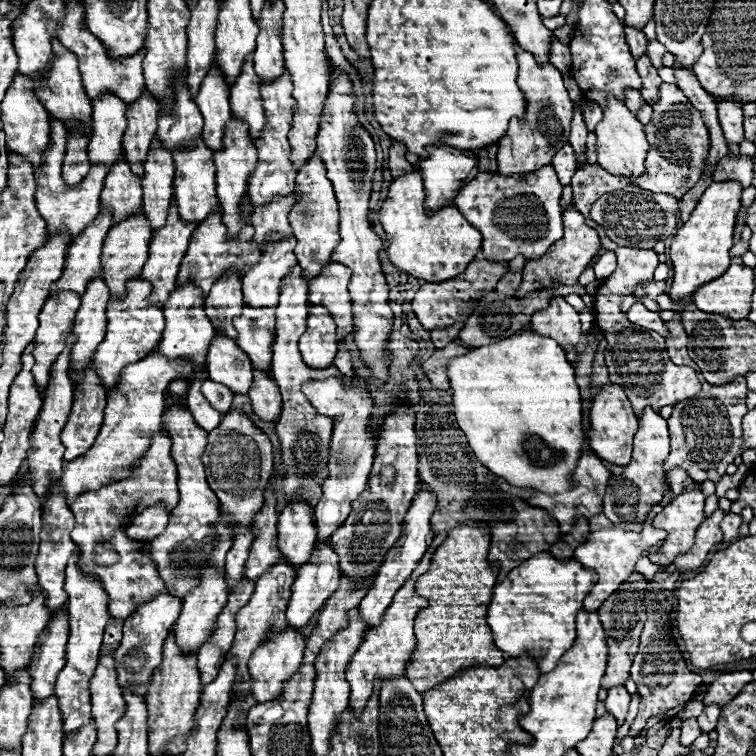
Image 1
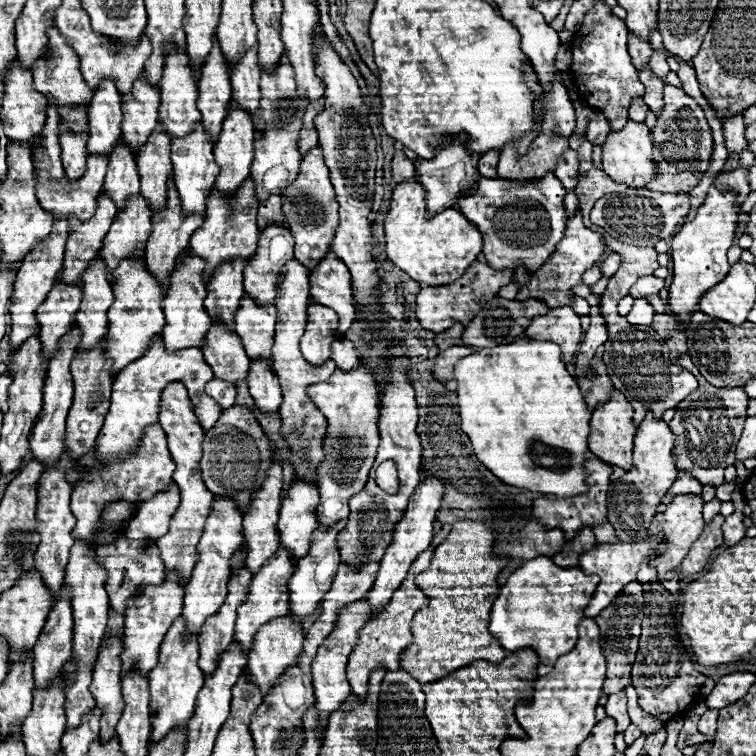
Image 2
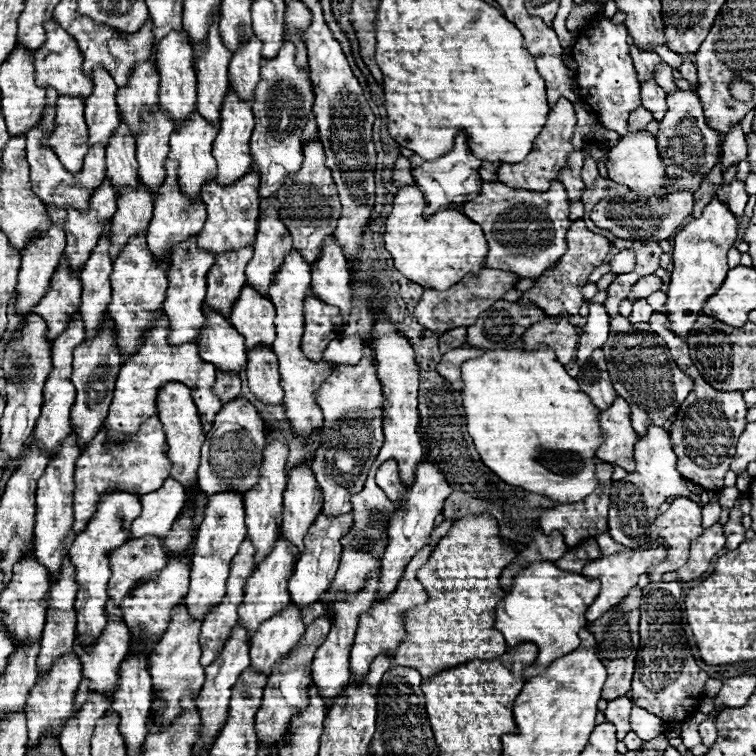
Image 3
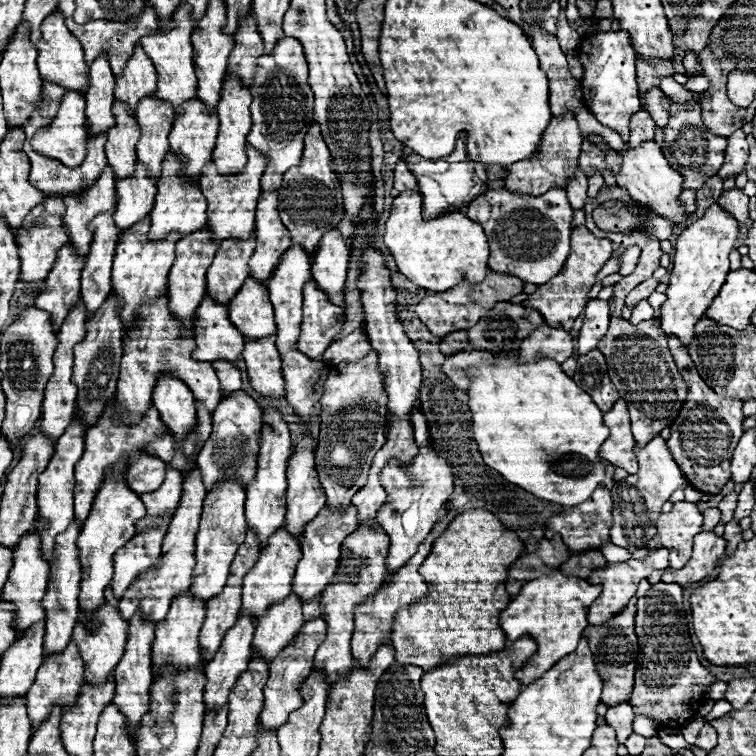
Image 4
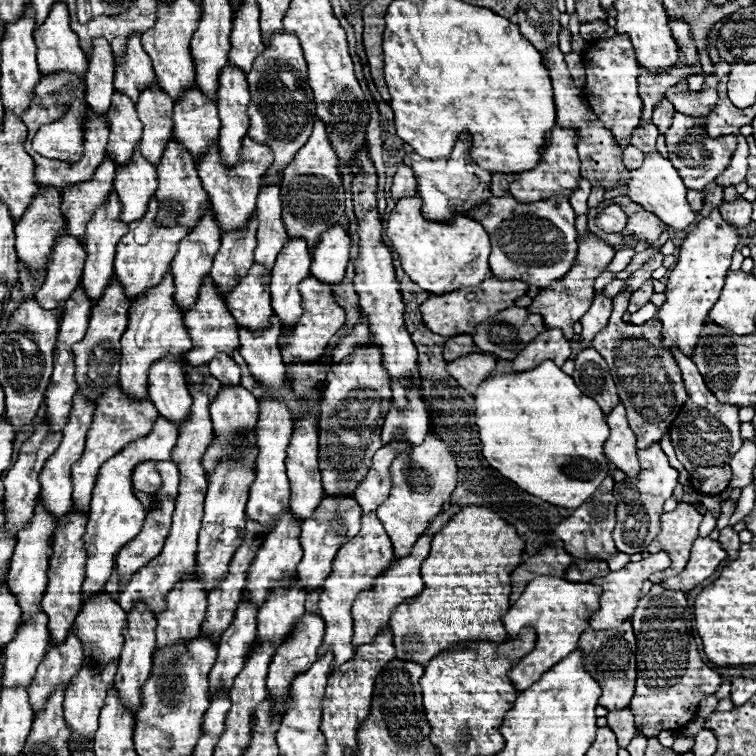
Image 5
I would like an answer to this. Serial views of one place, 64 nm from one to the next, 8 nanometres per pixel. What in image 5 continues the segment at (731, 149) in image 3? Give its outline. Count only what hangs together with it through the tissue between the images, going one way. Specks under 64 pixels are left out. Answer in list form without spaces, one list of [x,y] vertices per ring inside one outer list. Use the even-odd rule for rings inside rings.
[[[736,134],[738,138],[738,146],[730,158],[730,164],[728,168],[716,178],[716,184],[718,186],[736,186],[740,184],[744,178],[746,178],[746,158],[748,158],[748,144],[746,144],[746,138],[742,134]]]

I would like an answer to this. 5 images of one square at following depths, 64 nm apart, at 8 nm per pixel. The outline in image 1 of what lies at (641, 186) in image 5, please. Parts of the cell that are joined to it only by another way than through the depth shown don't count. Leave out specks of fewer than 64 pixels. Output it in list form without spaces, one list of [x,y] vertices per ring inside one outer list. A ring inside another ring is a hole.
[[[608,96],[606,100],[608,100],[608,104],[604,110],[604,118],[598,122],[598,126],[594,130],[598,164],[618,176],[626,176],[626,178],[638,176],[640,172],[644,172],[644,158],[650,148],[646,134],[644,134],[644,126],[636,120],[636,116],[626,108],[624,102],[620,102],[614,96]]]

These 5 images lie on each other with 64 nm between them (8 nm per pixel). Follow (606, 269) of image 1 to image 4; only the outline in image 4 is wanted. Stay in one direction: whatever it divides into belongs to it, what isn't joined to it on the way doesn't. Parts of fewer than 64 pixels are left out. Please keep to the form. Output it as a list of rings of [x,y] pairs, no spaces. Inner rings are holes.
[[[638,246],[628,247],[620,256],[620,270],[621,275],[631,274],[637,263],[638,258],[641,254],[641,249]]]

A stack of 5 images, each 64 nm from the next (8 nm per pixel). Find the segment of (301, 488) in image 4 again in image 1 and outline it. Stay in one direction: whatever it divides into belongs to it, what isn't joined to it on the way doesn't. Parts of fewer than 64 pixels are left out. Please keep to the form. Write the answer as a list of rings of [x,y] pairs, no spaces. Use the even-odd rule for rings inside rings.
[[[296,504],[296,508],[284,506],[278,516],[278,548],[288,564],[300,568],[310,560],[316,542],[316,524],[312,524],[312,508],[308,504]]]

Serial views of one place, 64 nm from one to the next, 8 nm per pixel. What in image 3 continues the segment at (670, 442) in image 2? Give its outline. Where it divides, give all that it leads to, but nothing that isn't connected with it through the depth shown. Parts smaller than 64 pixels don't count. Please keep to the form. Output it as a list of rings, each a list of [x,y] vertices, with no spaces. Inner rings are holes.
[[[648,424],[646,434],[638,438],[634,444],[634,460],[636,460],[636,472],[626,474],[622,480],[614,482],[610,488],[610,534],[618,544],[624,546],[642,546],[646,544],[646,536],[650,532],[644,532],[654,518],[660,514],[660,504],[666,502],[670,496],[688,496],[684,478],[676,470],[676,454],[672,450],[672,438],[662,426]]]

